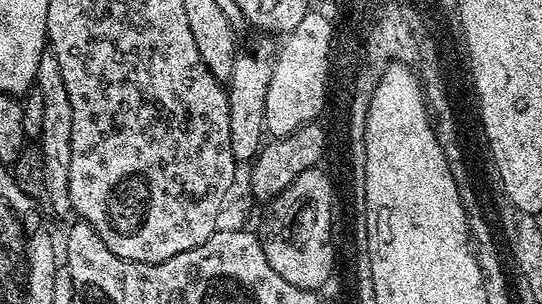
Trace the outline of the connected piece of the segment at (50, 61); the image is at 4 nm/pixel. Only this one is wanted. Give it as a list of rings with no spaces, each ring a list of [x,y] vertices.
[[[46,50],[38,62],[35,91],[42,94],[42,130],[38,137],[38,147],[46,162],[46,204],[49,204],[58,215],[69,215],[72,203],[68,187],[70,186],[70,130],[74,130],[74,110],[70,107],[70,94],[66,94],[66,82],[62,82],[62,66],[58,66],[58,58],[54,58],[51,50]]]

